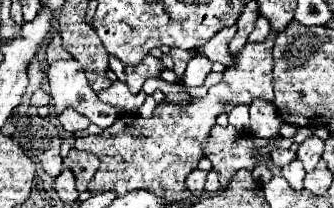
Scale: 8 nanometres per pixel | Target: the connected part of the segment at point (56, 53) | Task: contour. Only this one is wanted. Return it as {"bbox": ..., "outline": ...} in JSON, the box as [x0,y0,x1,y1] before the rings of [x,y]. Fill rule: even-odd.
{"bbox":[46,34,70,62],"outline":[[[54,34],[54,38],[50,40],[50,44],[46,48],[46,60],[48,62],[56,62],[56,60],[66,60],[66,58],[70,58],[70,54],[62,48],[60,34]]]}

